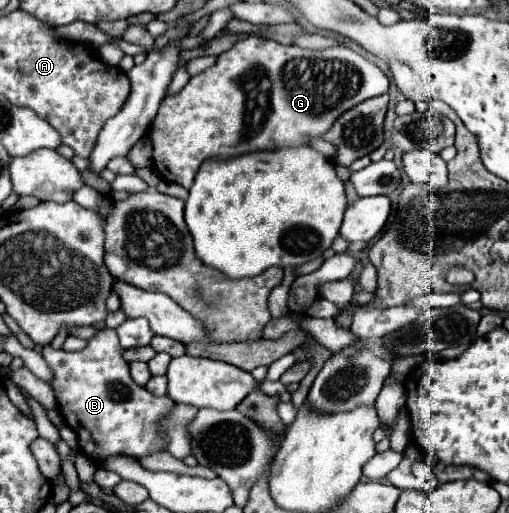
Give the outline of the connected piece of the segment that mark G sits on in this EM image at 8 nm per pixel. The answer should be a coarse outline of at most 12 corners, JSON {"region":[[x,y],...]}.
{"region":[[250,35],[162,101],[154,167],[304,145],[386,91],[348,47]]}

